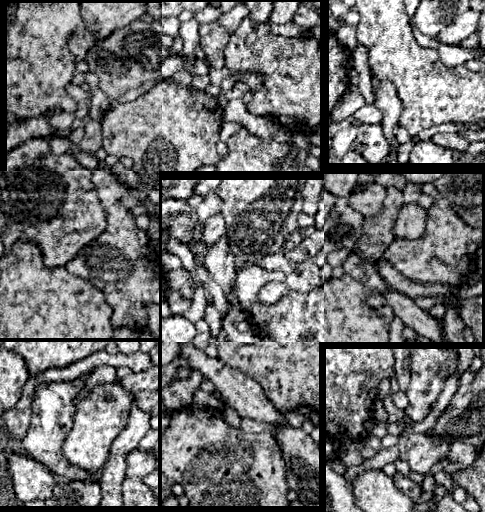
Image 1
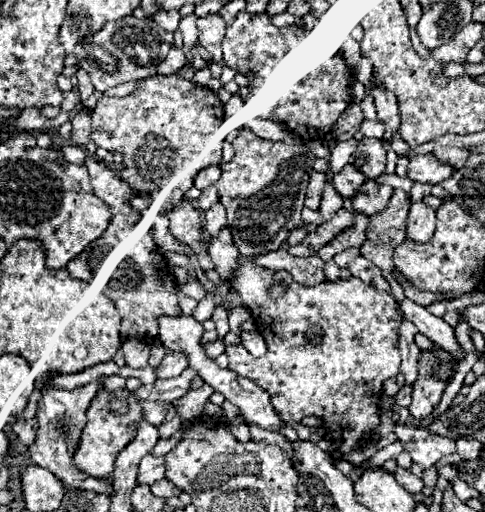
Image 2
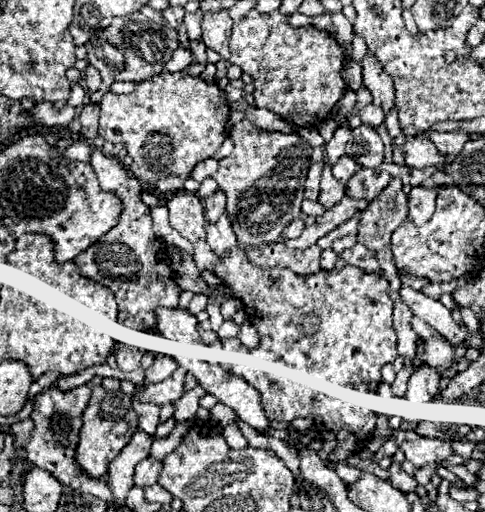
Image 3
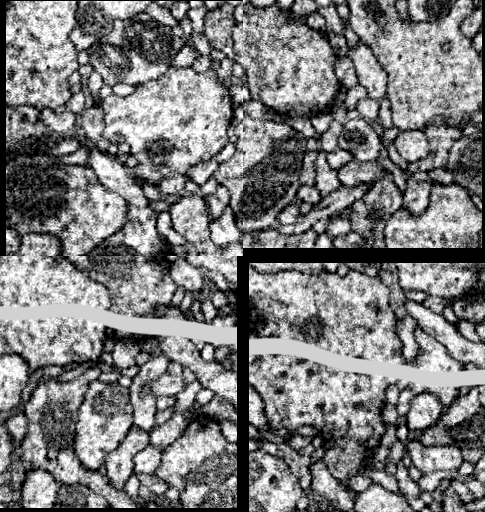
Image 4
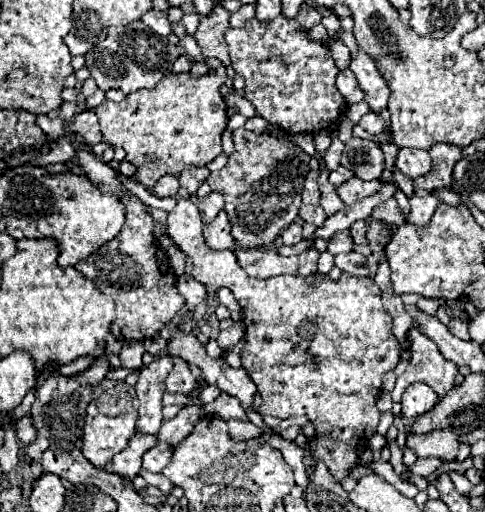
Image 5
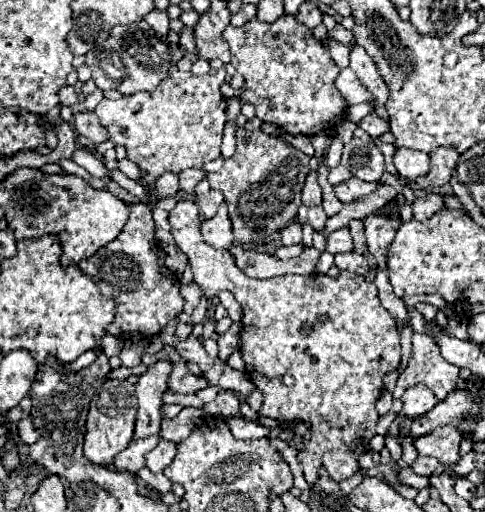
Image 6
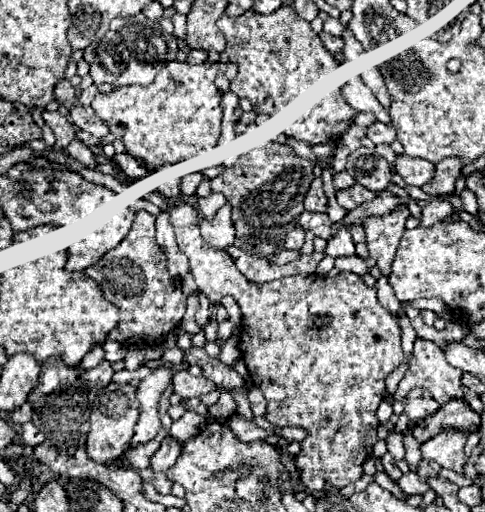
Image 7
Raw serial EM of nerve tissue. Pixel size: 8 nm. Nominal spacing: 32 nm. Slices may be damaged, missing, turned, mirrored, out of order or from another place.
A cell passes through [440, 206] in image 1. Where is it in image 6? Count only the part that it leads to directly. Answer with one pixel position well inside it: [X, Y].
[449, 256]

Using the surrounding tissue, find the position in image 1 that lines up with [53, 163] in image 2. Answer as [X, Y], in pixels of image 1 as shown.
[66, 170]

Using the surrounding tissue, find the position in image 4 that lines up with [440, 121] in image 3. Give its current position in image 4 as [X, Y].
[434, 114]

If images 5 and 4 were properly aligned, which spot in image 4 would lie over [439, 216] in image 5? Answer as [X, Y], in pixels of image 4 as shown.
[436, 199]

